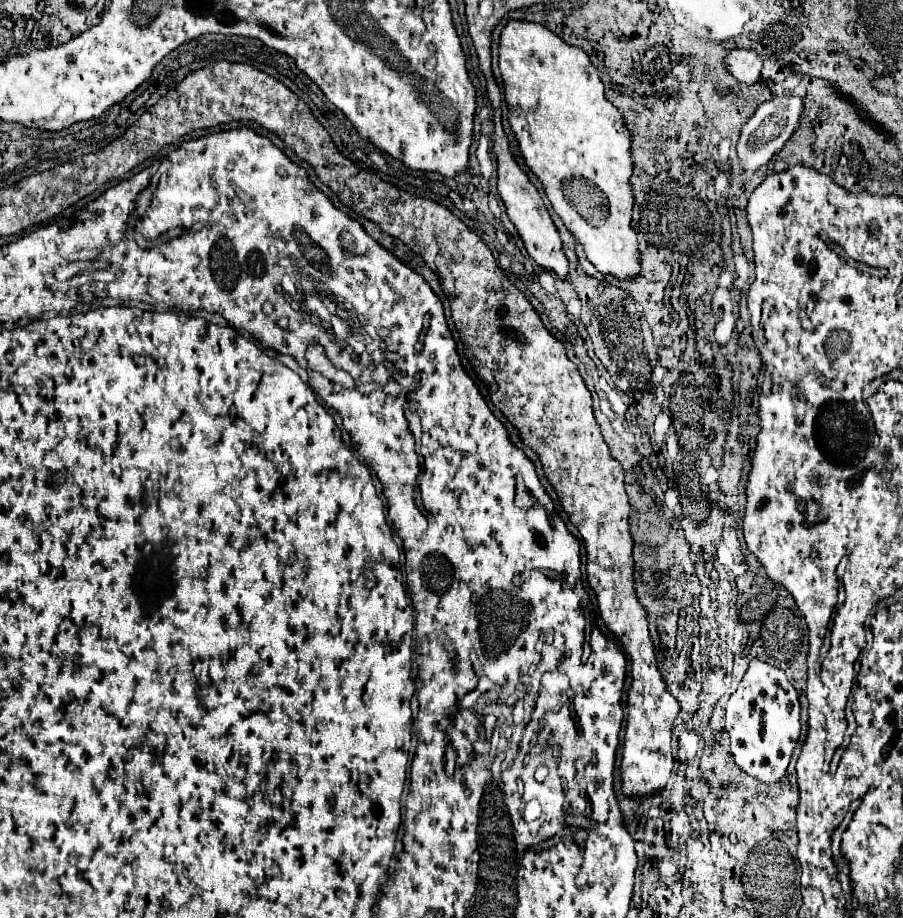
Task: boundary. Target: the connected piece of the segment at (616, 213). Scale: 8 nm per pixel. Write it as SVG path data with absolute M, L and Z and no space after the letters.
M509 21L507 27L501 33L501 41L499 41L499 69L503 75L503 83L505 83L505 101L509 105L509 125L517 135L521 153L529 165L529 169L537 175L537 179L543 183L543 189L555 209L555 213L563 219L565 227L577 237L577 241L585 247L587 259L597 267L599 273L603 275L613 275L619 281L631 281L635 277L639 277L641 273L641 251L639 251L639 243L637 243L637 235L631 227L631 217L633 217L633 189L631 189L631 175L633 175L633 155L631 155L631 135L629 129L625 127L623 115L619 113L619 109L605 99L605 89L603 83L599 79L597 69L593 67L589 55L573 45L567 45L561 37L557 37L553 31L549 31L547 27L539 25L539 23L527 23L527 21Z

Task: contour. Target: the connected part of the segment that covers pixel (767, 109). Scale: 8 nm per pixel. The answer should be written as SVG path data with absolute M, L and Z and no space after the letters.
M775 95L769 101L761 103L753 117L743 125L741 137L737 143L737 153L741 159L741 165L747 173L755 173L759 167L763 167L775 153L783 149L783 145L789 141L789 137L799 129L801 115L803 115L803 99L795 95Z

